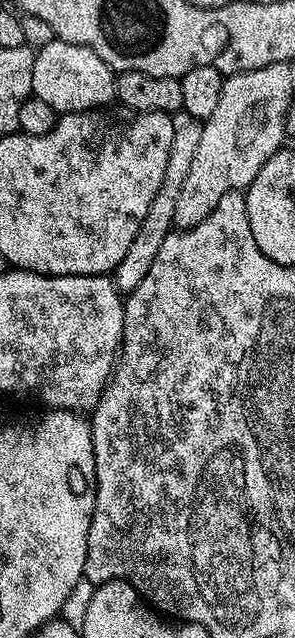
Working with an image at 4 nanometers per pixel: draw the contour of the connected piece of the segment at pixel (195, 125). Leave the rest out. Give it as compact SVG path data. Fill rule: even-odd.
M184 118L184 121L179 121L176 124L174 142L170 144L170 162L166 164L166 174L162 178L162 186L158 190L158 194L154 194L154 202L150 202L150 210L146 210L146 218L142 218L142 226L138 230L134 242L130 242L130 250L126 250L126 258L122 258L122 262L118 262L118 266L114 270L116 287L120 289L121 293L127 294L134 291L138 282L142 282L142 278L146 278L146 270L150 270L150 266L158 254L158 249L162 247L162 242L174 230L174 214L178 206L178 197L182 194L182 185L186 183L186 178L190 175L190 165L194 163L203 129L201 121L191 118Z

